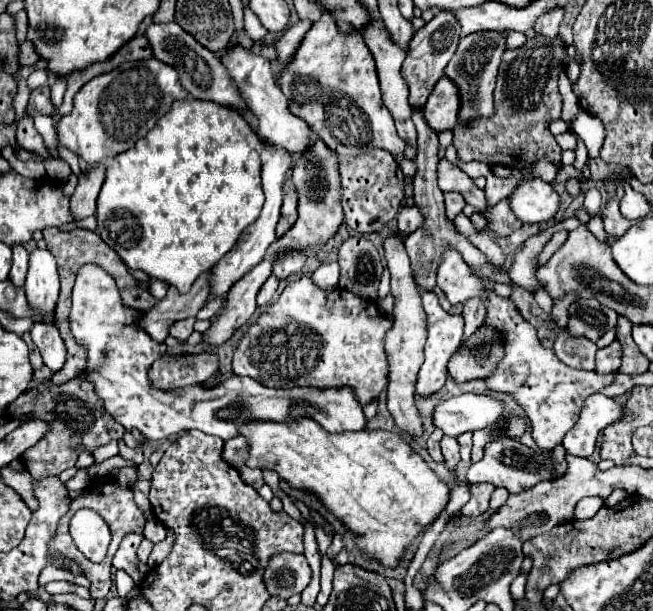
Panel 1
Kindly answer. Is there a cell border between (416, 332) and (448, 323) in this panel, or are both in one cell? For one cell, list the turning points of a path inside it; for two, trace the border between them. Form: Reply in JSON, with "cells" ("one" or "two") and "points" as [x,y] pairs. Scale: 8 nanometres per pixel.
{"cells":"two","points":[[417,395],[415,393],[415,383],[417,382],[418,372],[424,363],[424,348],[428,335],[427,314],[422,304],[421,292]]}

